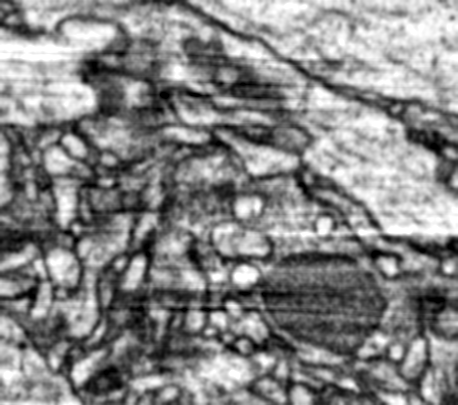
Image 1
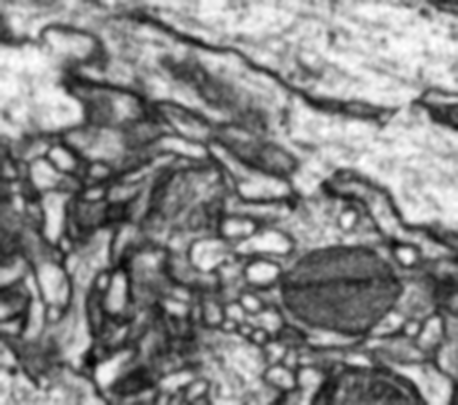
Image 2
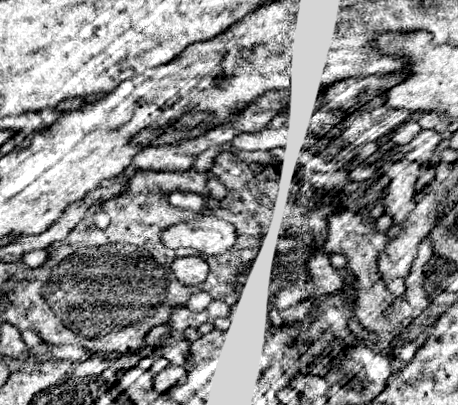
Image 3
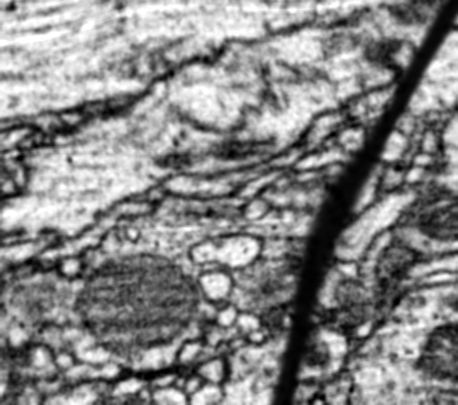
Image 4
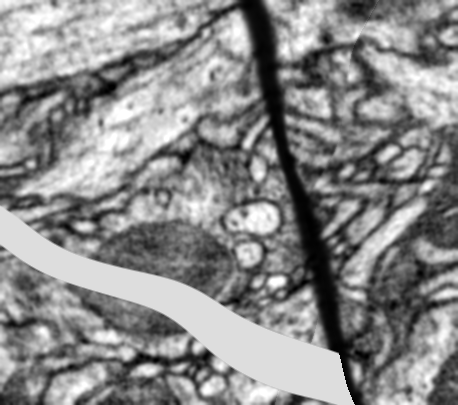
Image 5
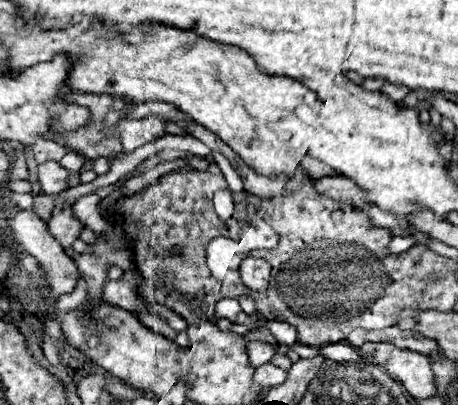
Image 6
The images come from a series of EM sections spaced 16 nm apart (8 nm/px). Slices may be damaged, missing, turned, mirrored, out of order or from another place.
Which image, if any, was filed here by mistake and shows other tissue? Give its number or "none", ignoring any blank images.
none

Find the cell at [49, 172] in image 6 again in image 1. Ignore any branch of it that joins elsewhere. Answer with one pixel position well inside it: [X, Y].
[58, 162]

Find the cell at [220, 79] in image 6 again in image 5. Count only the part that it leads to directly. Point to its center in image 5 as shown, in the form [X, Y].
[239, 56]

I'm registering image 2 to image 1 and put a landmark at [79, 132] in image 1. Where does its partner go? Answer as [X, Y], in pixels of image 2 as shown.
[67, 145]

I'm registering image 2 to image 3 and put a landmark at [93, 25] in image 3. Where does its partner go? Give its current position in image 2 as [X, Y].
[333, 32]

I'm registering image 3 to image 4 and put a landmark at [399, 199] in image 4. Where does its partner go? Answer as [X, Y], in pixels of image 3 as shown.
[433, 200]

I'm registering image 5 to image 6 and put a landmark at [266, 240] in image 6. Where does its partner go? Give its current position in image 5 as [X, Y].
[236, 224]

